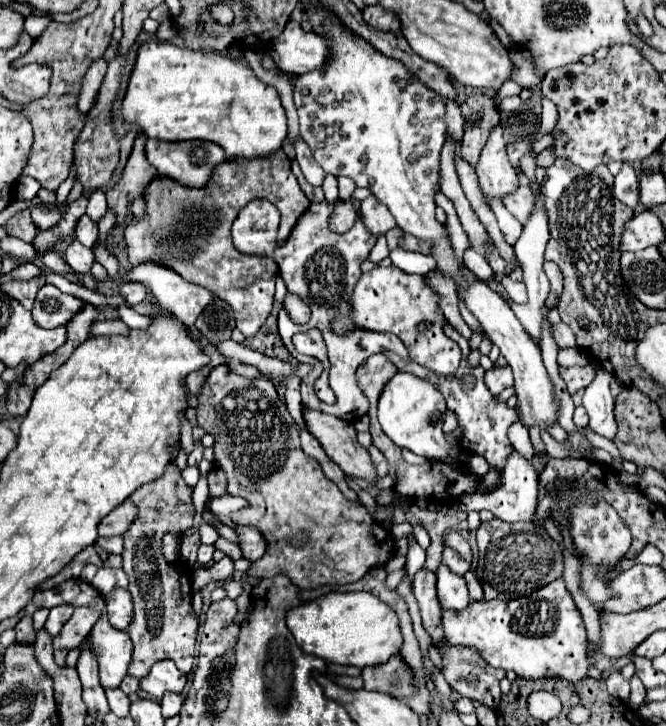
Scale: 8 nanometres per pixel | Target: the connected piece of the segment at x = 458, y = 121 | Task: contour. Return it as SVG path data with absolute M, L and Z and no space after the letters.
M448 101L446 105L448 105L448 127L450 127L448 137L452 141L456 141L456 145L460 147L462 133L464 133L464 119L462 119L462 113L460 113L460 107L456 101Z

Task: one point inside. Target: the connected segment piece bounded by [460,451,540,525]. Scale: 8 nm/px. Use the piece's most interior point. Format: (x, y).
(516, 500)

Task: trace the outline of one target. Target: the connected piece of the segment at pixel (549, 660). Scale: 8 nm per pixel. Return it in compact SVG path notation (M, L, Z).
M562 577L558 581L552 581L550 585L544 585L534 595L518 597L514 601L474 601L470 603L462 613L442 613L442 627L446 631L446 639L450 645L464 645L476 649L482 659L496 669L514 671L518 677L528 681L538 679L566 679L566 681L580 681L584 677L596 677L594 665L588 661L588 641L586 641L586 629L582 615L566 589L566 583Z

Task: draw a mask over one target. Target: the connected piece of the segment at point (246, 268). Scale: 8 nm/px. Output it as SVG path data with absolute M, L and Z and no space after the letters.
M278 151L274 157L268 157L268 159L224 161L214 167L210 183L206 183L206 187L200 187L200 189L186 187L170 177L156 177L144 189L146 215L142 219L134 217L132 223L128 223L124 229L124 241L128 245L128 261L132 265L140 265L146 261L166 265L168 269L174 269L182 279L210 289L214 295L218 295L232 307L234 317L236 317L236 327L246 337L254 337L258 333L258 329L264 325L264 321L268 319L272 305L274 305L274 291L276 291L274 279L278 275L278 263L272 257L244 255L232 245L230 227L232 227L238 211L244 205L248 205L252 199L268 199L282 213L282 223L280 223L278 237L276 237L278 245L286 243L298 217L302 217L302 213L310 207L310 201L304 197L296 177L290 169L290 159L286 157L284 151Z

